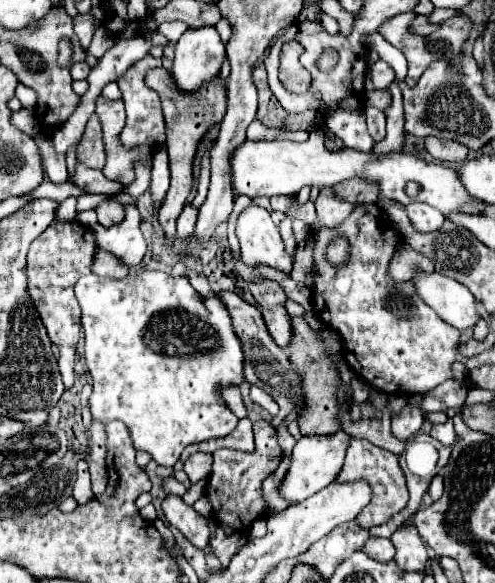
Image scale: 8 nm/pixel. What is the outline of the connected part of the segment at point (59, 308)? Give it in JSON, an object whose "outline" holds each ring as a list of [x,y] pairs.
{"outline":[[[53,220],[49,228],[33,240],[29,252],[27,252],[27,292],[31,296],[31,302],[37,310],[37,314],[43,320],[43,326],[49,332],[49,338],[53,344],[57,344],[61,358],[59,358],[59,372],[63,376],[65,388],[73,386],[73,364],[75,364],[75,348],[79,342],[79,328],[81,328],[81,308],[77,304],[77,298],[73,294],[75,282],[83,274],[91,274],[91,266],[95,262],[97,254],[97,242],[95,232],[89,226],[83,226],[79,222],[61,222]]]}

